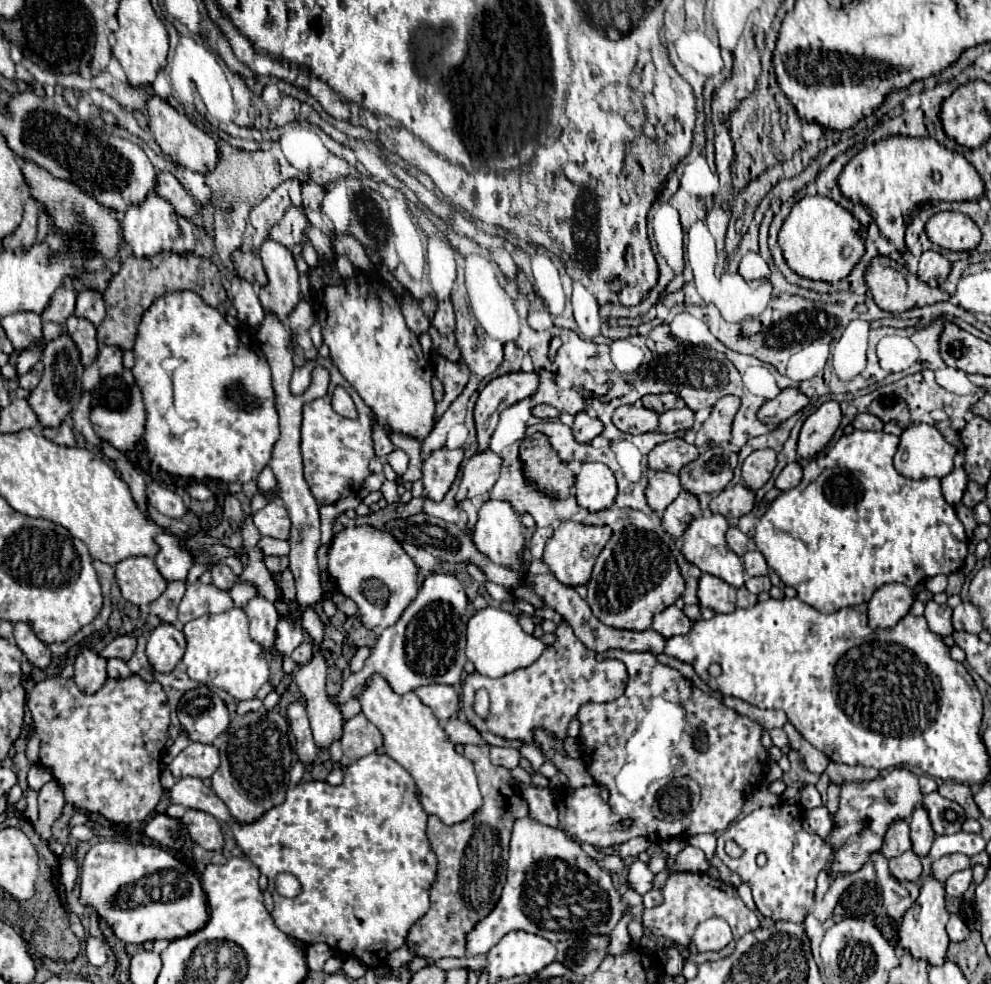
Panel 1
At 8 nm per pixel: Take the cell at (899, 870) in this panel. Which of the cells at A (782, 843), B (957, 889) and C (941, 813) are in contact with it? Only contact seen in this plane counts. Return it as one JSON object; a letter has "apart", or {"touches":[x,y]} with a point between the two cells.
{"A":"apart","B":"apart","C":"apart"}

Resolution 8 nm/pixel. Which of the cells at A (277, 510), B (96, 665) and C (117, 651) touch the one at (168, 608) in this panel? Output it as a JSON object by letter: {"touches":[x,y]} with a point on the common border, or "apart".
{"A":"apart","B":"apart","C":"apart"}

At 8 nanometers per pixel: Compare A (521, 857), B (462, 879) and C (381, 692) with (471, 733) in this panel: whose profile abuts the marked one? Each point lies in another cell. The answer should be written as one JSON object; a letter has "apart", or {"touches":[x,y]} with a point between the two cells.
{"A":"apart","B":{"touches":[474,743]},"C":{"touches":[445,735]}}

